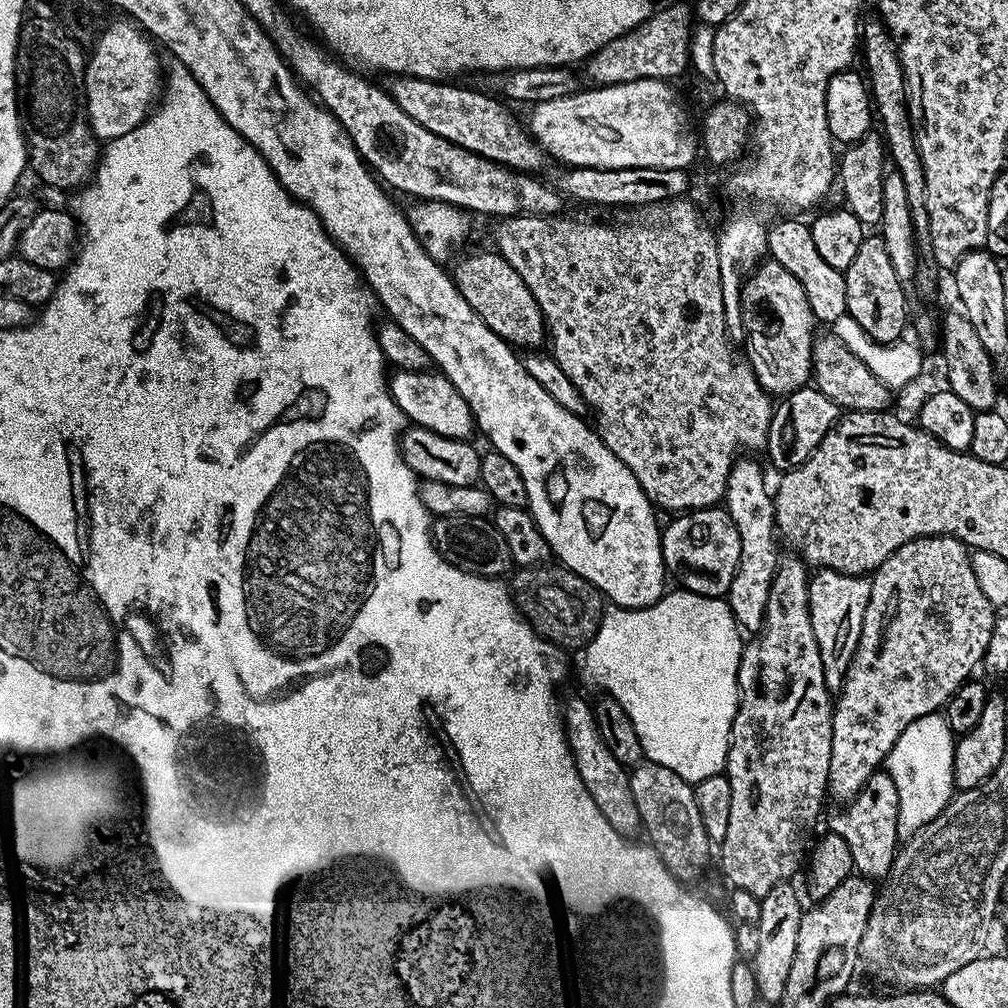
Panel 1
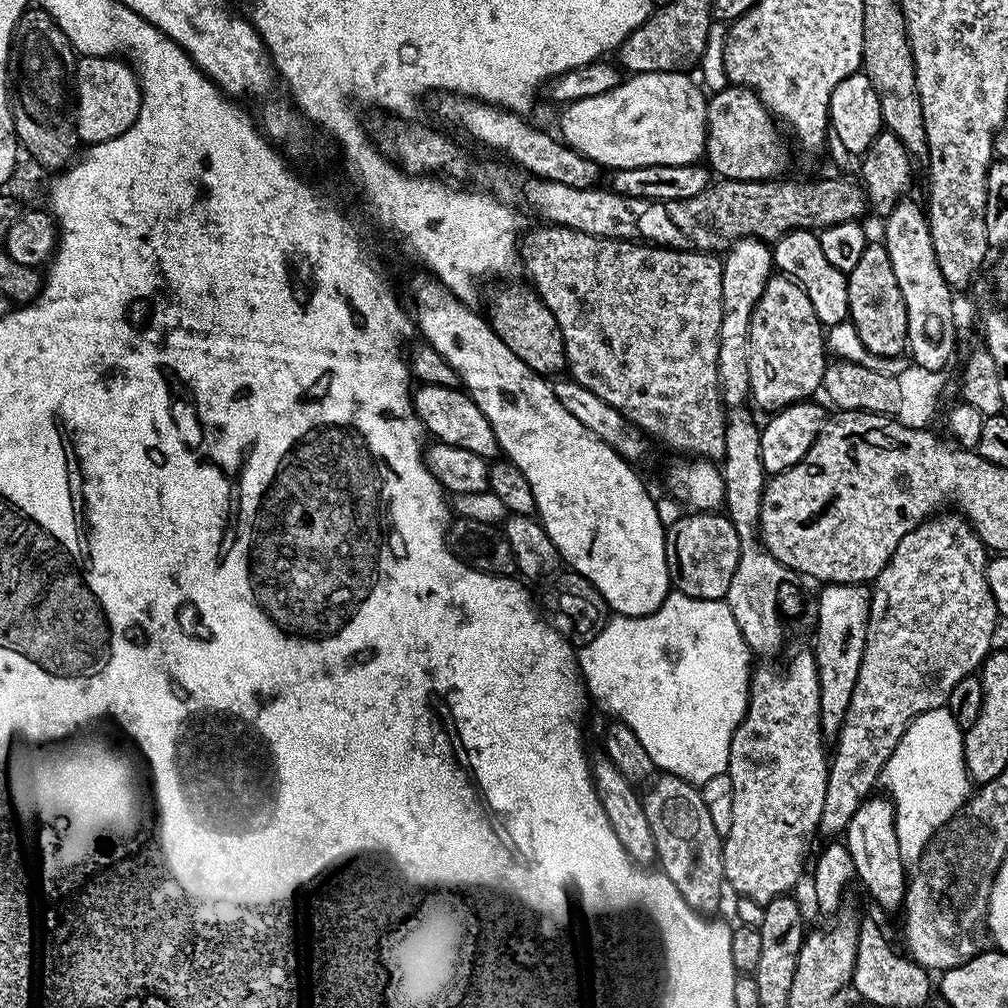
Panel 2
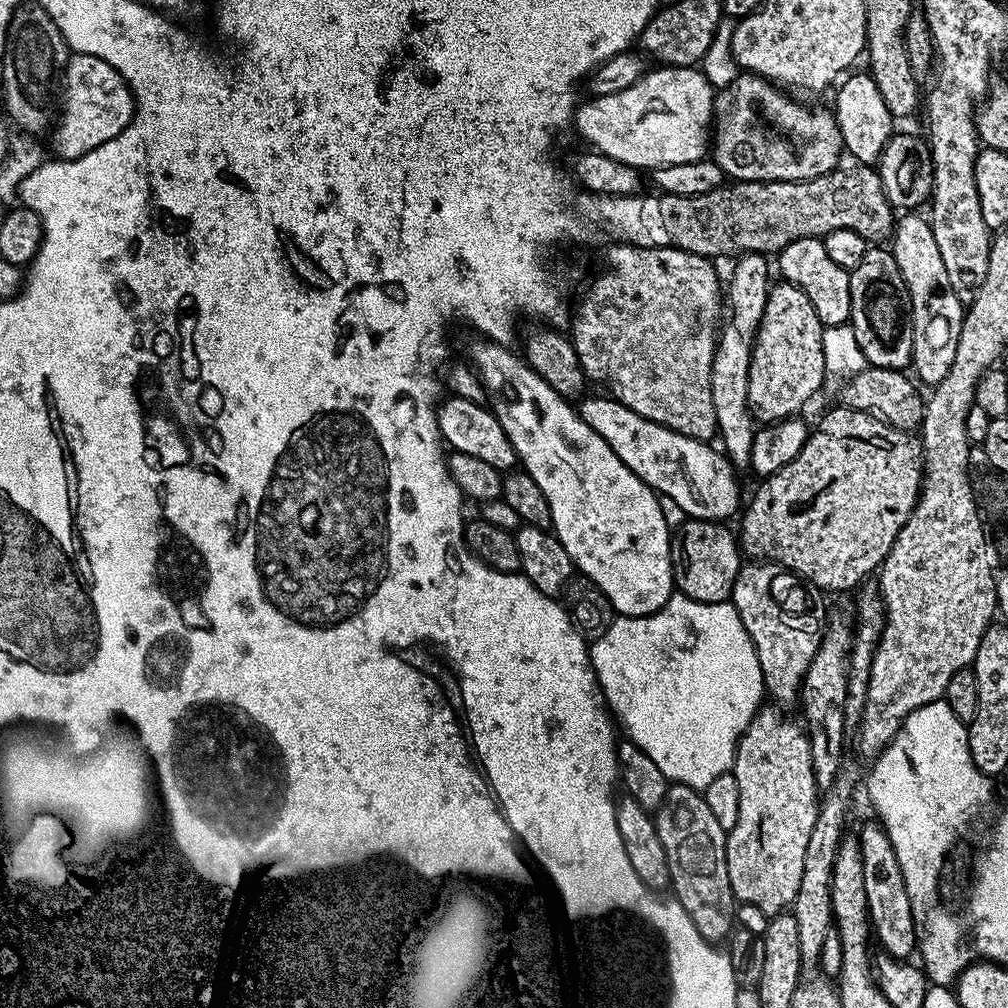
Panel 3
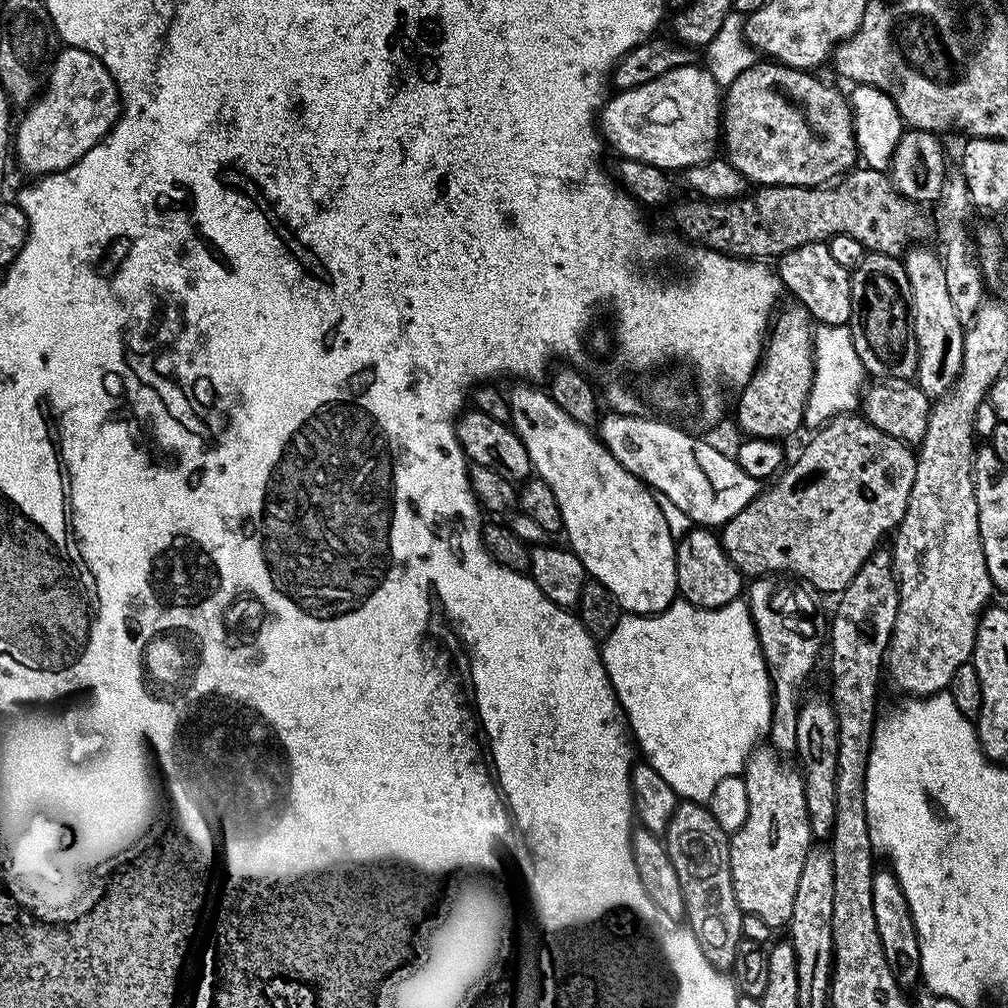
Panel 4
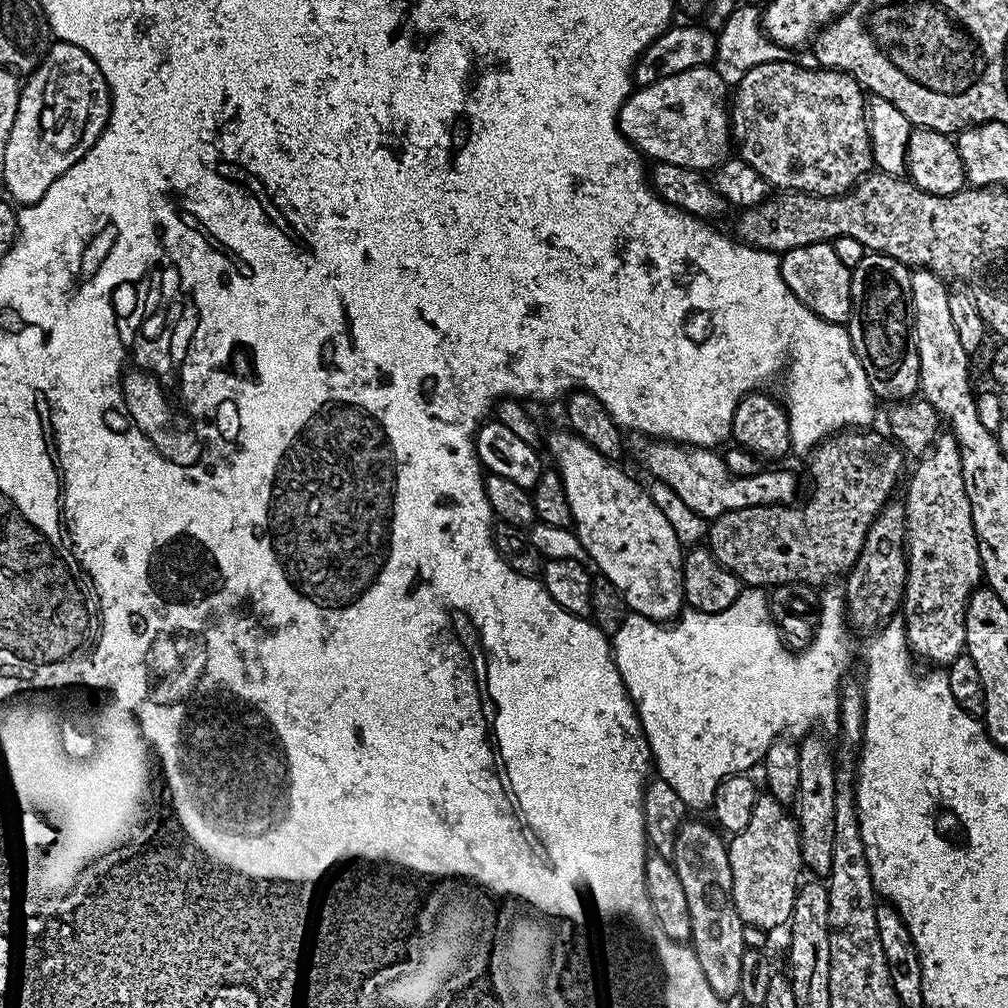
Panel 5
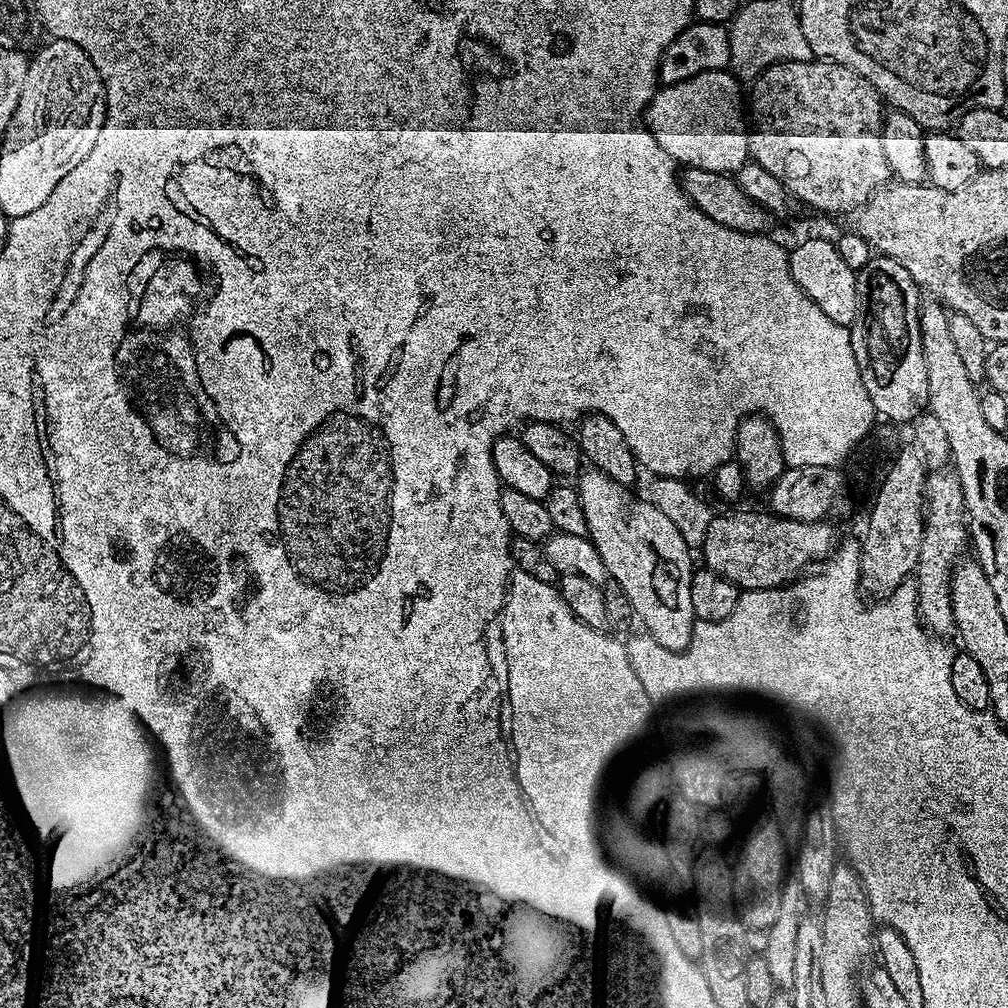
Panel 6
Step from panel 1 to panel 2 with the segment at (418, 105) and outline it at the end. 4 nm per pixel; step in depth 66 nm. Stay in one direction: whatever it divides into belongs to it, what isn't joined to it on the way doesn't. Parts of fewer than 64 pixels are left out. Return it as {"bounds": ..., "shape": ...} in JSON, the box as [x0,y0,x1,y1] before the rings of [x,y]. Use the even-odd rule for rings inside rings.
{"bounds":[435,93,602,189],"shape":[[[441,93],[440,104],[435,114],[454,128],[466,132],[476,141],[504,154],[519,169],[528,171],[542,180],[561,182],[574,189],[593,188],[599,183],[602,169],[592,159],[578,154],[567,144],[558,141],[555,135],[536,130],[519,113],[503,109],[499,105],[487,104],[472,97],[458,96],[455,93]]]}

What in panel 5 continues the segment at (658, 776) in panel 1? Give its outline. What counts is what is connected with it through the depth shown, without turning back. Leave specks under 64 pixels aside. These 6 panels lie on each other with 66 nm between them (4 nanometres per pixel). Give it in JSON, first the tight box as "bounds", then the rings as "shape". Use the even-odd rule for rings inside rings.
{"bounds":[670,819,745,998],"shape":[[[685,819],[670,853],[678,882],[682,882],[682,890],[686,893],[686,906],[690,906],[690,947],[702,966],[702,974],[706,974],[706,982],[710,982],[710,990],[722,998],[735,997],[739,993],[739,975],[745,952],[742,938],[744,923],[740,921],[732,897],[728,845],[725,837],[711,823],[703,824],[692,819]]]}

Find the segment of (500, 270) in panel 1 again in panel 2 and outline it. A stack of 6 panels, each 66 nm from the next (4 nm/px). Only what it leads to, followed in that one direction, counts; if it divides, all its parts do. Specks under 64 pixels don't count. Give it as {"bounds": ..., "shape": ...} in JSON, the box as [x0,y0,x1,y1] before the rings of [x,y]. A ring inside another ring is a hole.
{"bounds":[486,282,568,378],"shape":[[[512,282],[501,283],[504,284],[501,288],[496,288],[489,294],[488,312],[486,311],[488,323],[496,331],[498,338],[502,338],[502,342],[506,342],[506,346],[510,346],[510,350],[514,350],[514,354],[518,354],[518,358],[522,358],[522,362],[530,366],[530,370],[545,378],[559,377],[565,371],[568,359],[562,330],[554,314],[550,314],[550,310],[527,283],[508,283]]]}

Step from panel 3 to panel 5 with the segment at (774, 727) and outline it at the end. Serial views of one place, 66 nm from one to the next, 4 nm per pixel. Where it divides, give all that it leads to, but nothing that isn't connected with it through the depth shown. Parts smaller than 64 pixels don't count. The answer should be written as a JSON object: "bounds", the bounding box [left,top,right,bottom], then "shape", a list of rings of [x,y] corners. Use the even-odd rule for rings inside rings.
{"bounds":[727,795,801,930],"shape":[[[757,795],[746,830],[727,841],[734,906],[744,925],[775,930],[789,923],[801,879],[800,830],[793,813],[773,796]]]}

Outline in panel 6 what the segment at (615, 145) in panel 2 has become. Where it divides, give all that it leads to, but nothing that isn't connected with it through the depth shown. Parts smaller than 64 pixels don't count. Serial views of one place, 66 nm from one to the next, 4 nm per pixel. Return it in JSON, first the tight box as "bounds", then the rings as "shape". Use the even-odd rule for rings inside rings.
{"bounds":[646,71,750,174],"shape":[[[731,71],[723,72],[703,72],[694,78],[686,78],[677,84],[665,84],[652,96],[646,109],[646,127],[652,133],[652,137],[658,142],[658,146],[662,146],[662,150],[666,150],[666,154],[670,154],[670,158],[676,160],[677,165],[684,168],[698,167],[700,170],[716,171],[727,174],[735,174],[736,171],[749,163],[750,157],[748,154],[748,128],[746,127],[746,108],[740,105],[740,88],[741,81],[737,80]]]}

